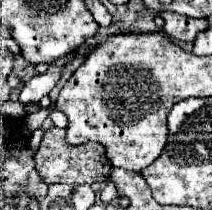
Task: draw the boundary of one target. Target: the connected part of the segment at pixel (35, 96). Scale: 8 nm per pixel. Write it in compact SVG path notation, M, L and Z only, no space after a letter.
M71 56L53 62L47 72L43 72L43 74L39 74L39 76L33 76L33 78L23 86L21 96L19 96L19 102L21 102L23 106L39 104L39 100L41 100L43 96L47 96L47 94L53 90L53 86L59 82L61 72L63 72L63 68L65 68L67 62L71 62Z

